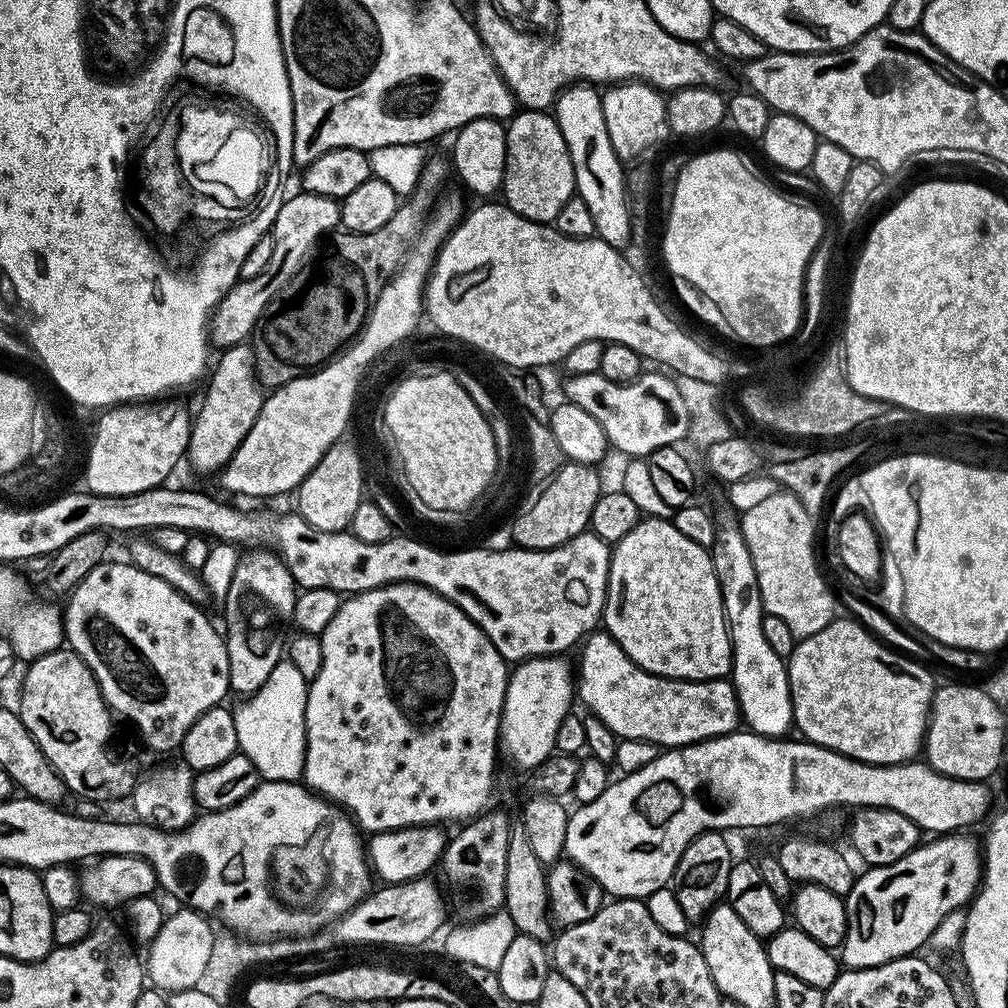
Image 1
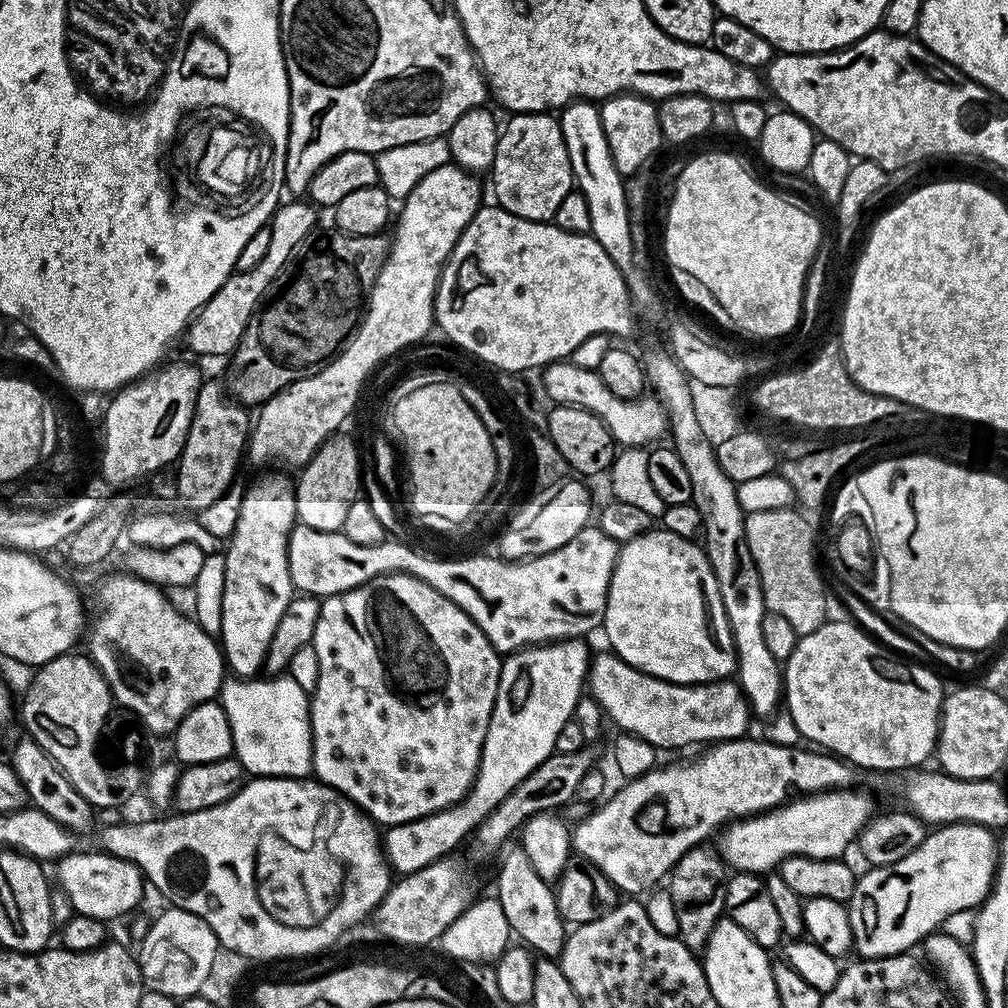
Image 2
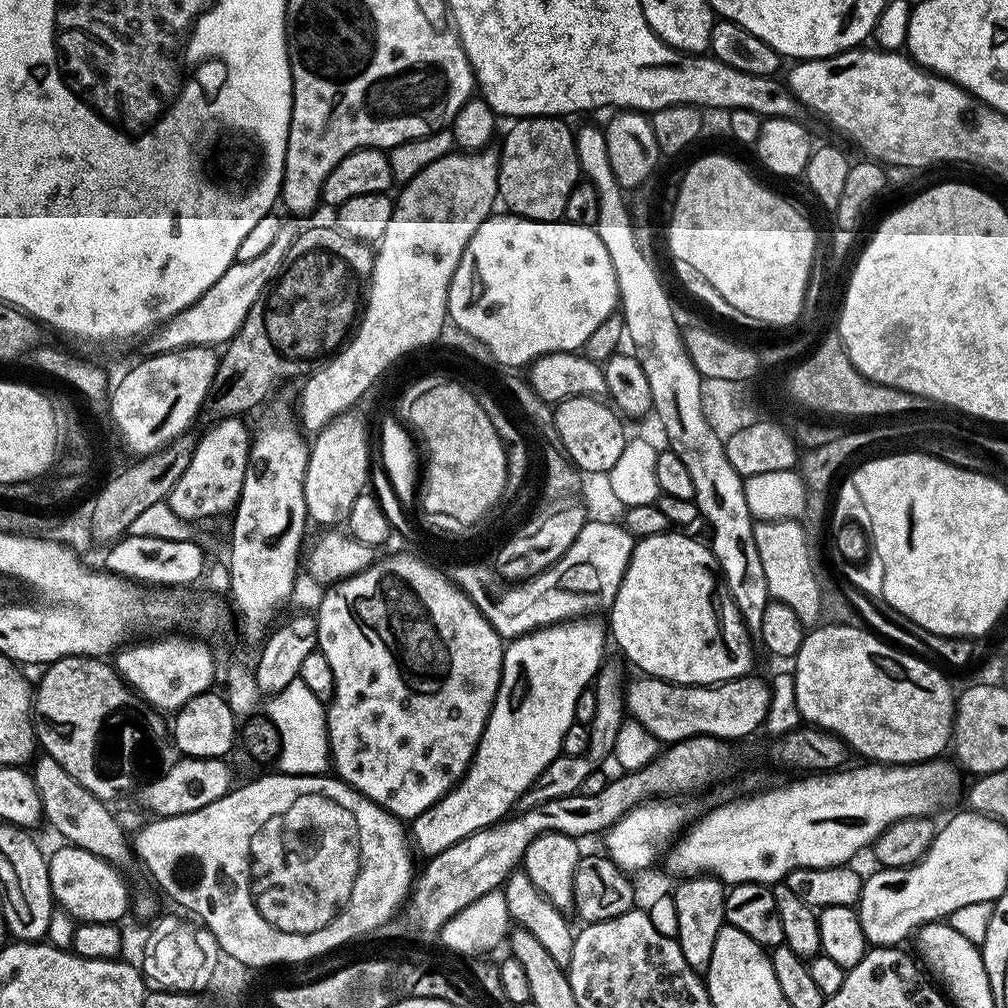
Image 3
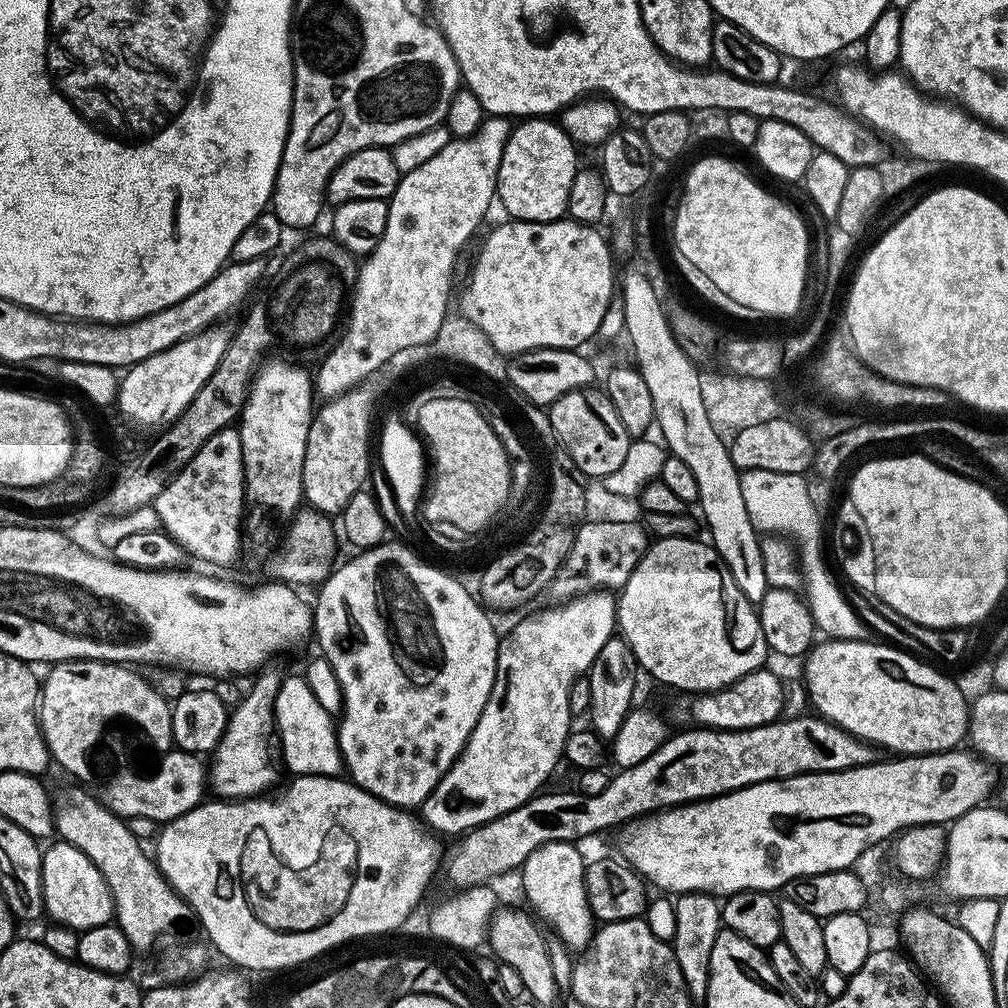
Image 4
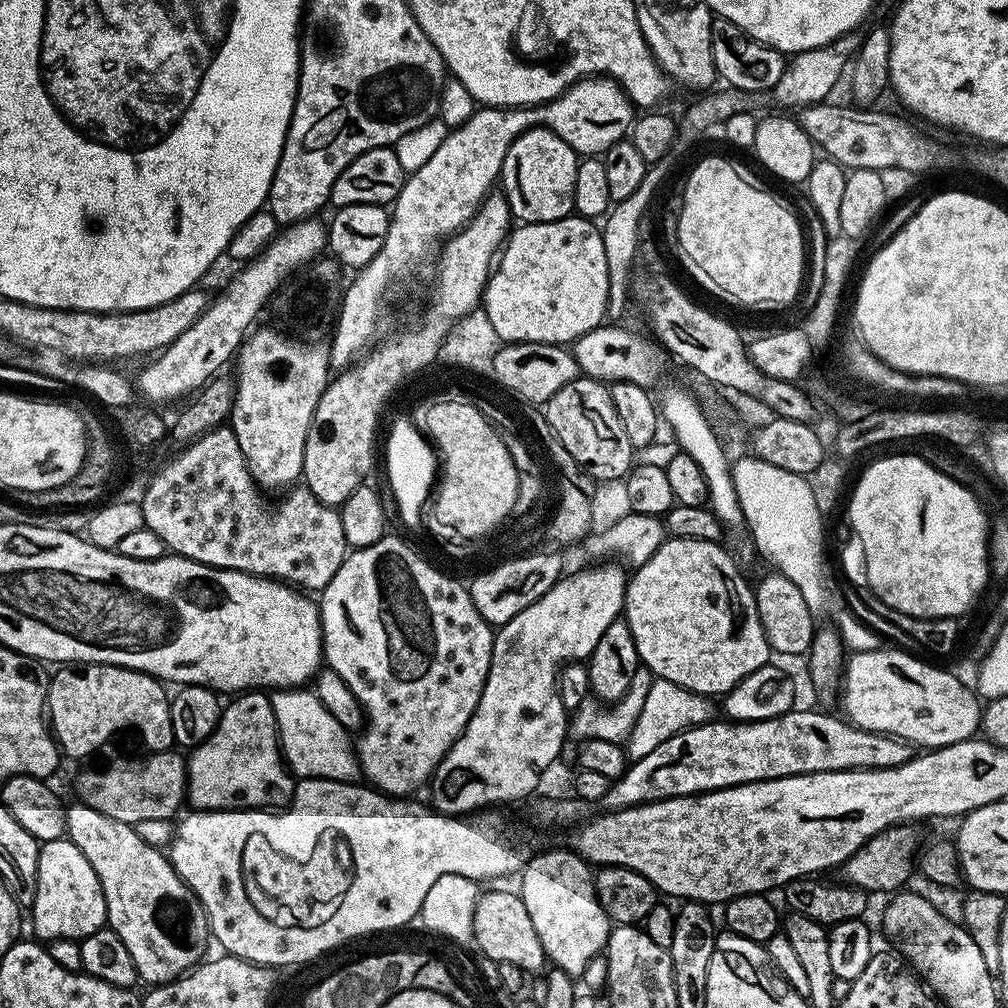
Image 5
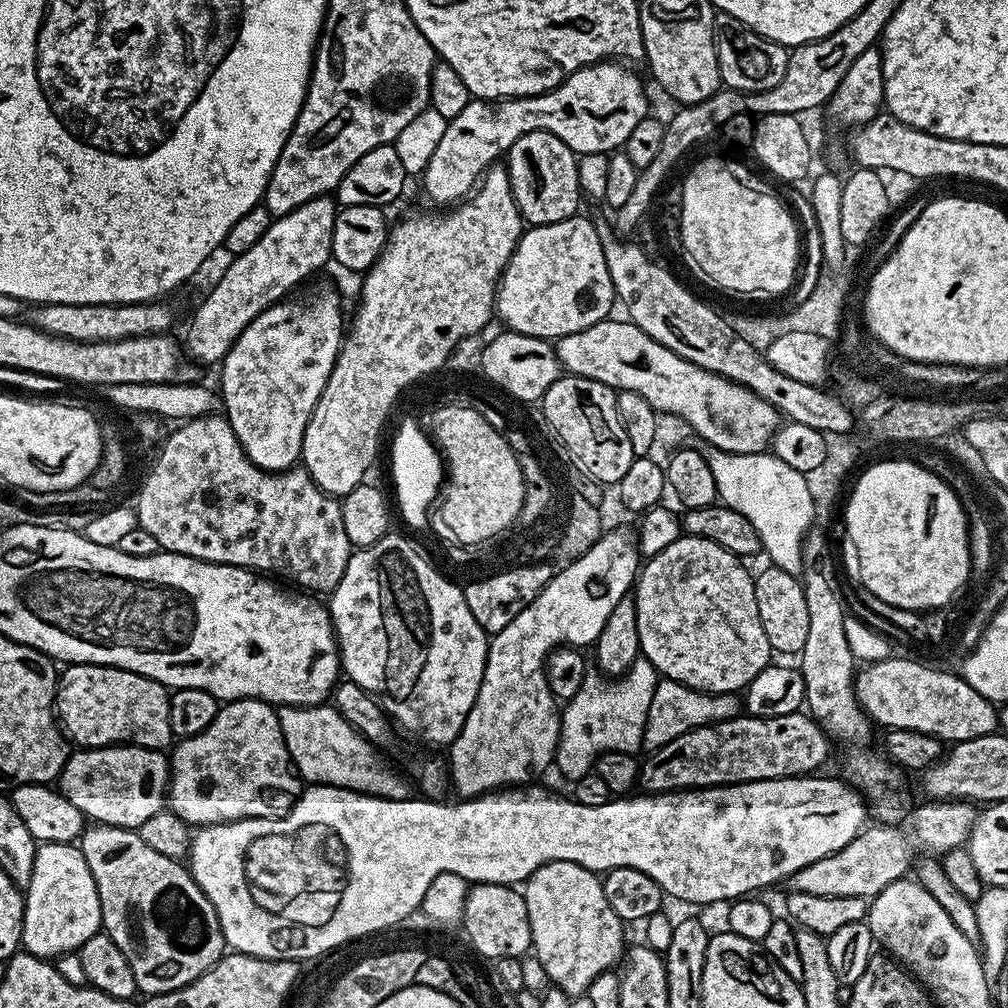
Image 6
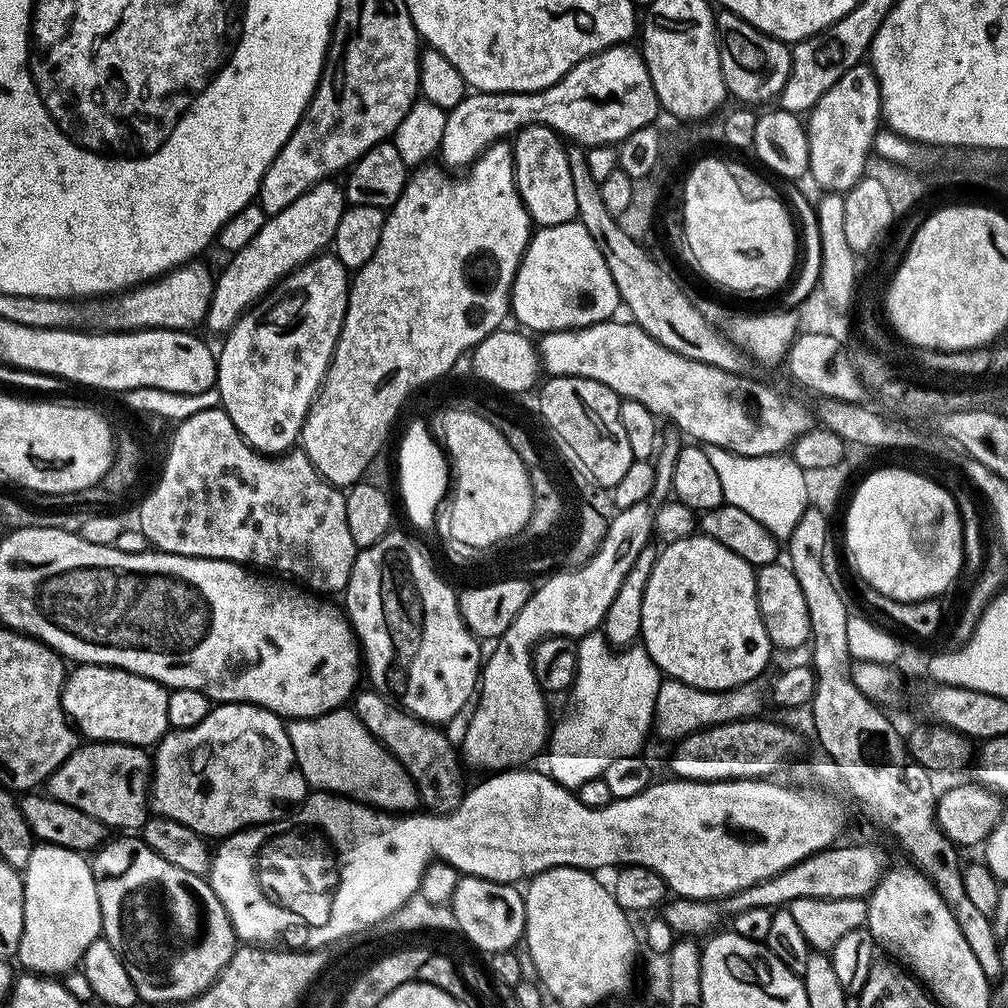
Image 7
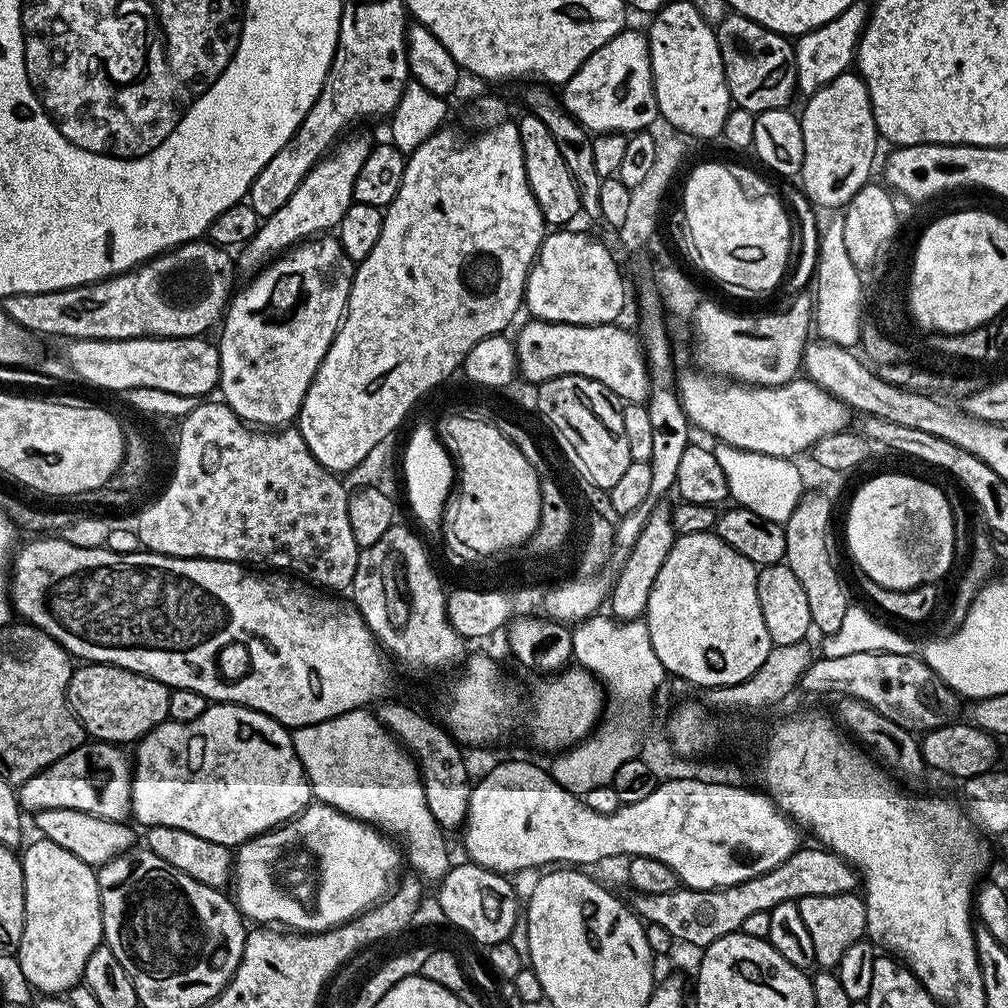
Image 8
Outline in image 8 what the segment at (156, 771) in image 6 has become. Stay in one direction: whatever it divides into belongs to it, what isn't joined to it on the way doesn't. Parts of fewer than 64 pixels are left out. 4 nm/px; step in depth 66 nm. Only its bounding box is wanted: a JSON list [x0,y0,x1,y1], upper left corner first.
[18,742,133,820]

